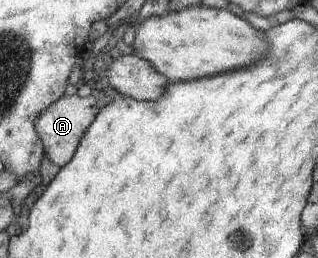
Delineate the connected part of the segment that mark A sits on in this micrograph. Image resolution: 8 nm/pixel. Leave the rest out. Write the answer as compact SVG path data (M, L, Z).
M78 94L64 95L55 100L34 120L34 127L42 141L46 157L58 167L64 167L74 157L84 132L88 131L88 126L92 125L92 121L96 119L96 114L99 112L98 99L97 94L86 97L80 97Z

